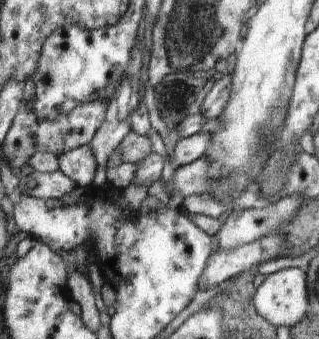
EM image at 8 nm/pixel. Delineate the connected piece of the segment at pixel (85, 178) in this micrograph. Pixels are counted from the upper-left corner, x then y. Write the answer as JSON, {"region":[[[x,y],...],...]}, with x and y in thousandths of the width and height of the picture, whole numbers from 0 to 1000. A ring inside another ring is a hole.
{"region":[[[270,422],[179,460],[182,501],[248,549],[285,549],[313,525],[301,504],[301,469],[282,434],[285,425]]]}

